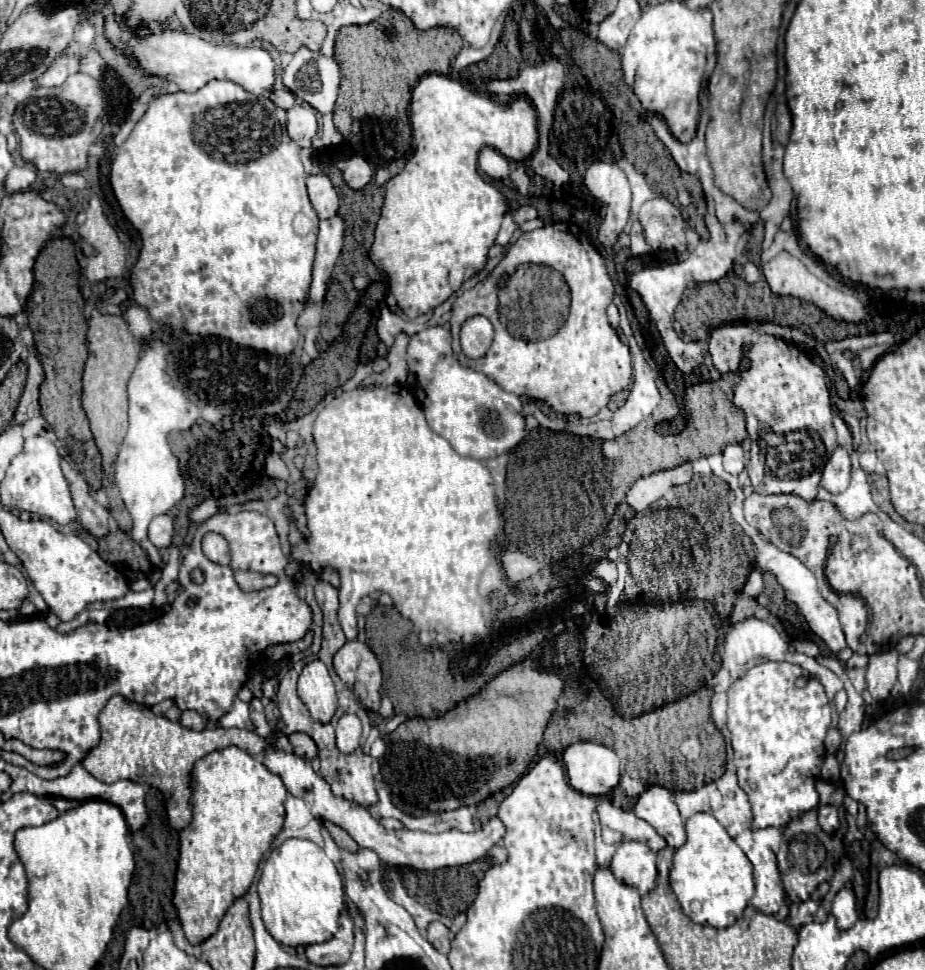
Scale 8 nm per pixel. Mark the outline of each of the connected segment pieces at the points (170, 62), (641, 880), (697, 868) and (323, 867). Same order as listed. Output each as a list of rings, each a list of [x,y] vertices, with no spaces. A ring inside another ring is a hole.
[[[114,14],[106,18],[106,36],[110,42],[118,46],[122,54],[136,58],[146,74],[158,74],[166,80],[172,80],[184,92],[196,92],[210,80],[230,80],[240,84],[244,90],[260,96],[266,90],[270,90],[274,84],[274,60],[268,54],[268,50],[262,48],[214,44],[194,34],[174,32],[174,30],[152,30],[146,26],[130,30],[130,28],[122,28],[120,20],[116,20]],[[122,32],[126,32],[128,36],[134,34],[138,38],[130,38],[126,42]]]
[[[620,842],[610,868],[616,878],[638,888],[640,894],[646,894],[656,886],[656,854],[644,842]]]
[[[698,812],[690,816],[686,820],[686,834],[686,844],[674,852],[674,866],[670,870],[672,890],[684,914],[694,922],[714,928],[732,926],[754,894],[752,864],[712,814]]]
[[[290,838],[272,850],[260,872],[258,894],[262,904],[262,920],[280,944],[320,944],[330,940],[338,930],[338,916],[344,908],[342,878],[326,852],[310,840]]]

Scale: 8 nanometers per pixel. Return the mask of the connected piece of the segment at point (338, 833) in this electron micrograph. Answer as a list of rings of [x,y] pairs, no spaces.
[[[324,820],[324,826],[326,826],[326,830],[330,832],[330,836],[334,838],[334,842],[336,842],[342,850],[348,850],[348,852],[360,852],[360,850],[362,850],[362,848],[352,840],[352,836],[350,836],[344,828],[340,828],[340,826],[336,826],[336,824],[328,822],[328,820]]]

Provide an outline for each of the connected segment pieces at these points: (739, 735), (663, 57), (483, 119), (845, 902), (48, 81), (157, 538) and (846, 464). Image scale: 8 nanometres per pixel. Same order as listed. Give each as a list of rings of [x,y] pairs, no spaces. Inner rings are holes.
[[[762,662],[738,678],[728,688],[728,730],[732,734],[734,764],[738,770],[740,788],[748,794],[754,812],[752,828],[776,826],[784,828],[792,818],[820,806],[816,780],[824,764],[824,736],[832,722],[830,702],[818,680],[804,668],[790,662]]]
[[[656,4],[652,12],[650,6],[646,6],[622,50],[626,84],[632,86],[644,110],[664,116],[668,128],[680,142],[690,142],[696,134],[698,92],[704,70],[710,66],[708,60],[712,60],[712,66],[716,62],[714,48],[716,42],[710,10],[688,10],[684,6],[662,8],[662,4]]]
[[[426,74],[412,90],[410,122],[414,136],[414,152],[404,170],[386,182],[386,196],[382,216],[376,224],[376,238],[370,248],[370,260],[378,270],[386,272],[390,292],[396,296],[398,306],[410,318],[426,314],[448,300],[464,280],[478,274],[490,246],[494,244],[502,218],[508,210],[504,196],[498,188],[478,174],[478,154],[490,146],[504,154],[508,160],[528,158],[538,142],[536,112],[526,98],[516,98],[512,104],[498,104],[490,96],[480,96],[464,88],[458,80],[442,74]]]
[[[842,888],[834,902],[832,902],[832,910],[830,914],[836,918],[836,926],[840,926],[840,930],[848,930],[854,926],[858,920],[858,910],[856,896],[852,890]]]
[[[62,54],[62,56],[56,58],[56,60],[52,62],[52,66],[50,66],[44,74],[40,74],[34,82],[36,82],[36,86],[62,86],[64,80],[66,80],[70,74],[74,74],[74,72],[78,72],[78,60],[72,58],[72,56],[68,56],[68,54]]]
[[[160,514],[148,528],[148,538],[156,548],[168,548],[174,538],[174,520],[168,514]]]
[[[836,448],[832,458],[824,466],[820,484],[830,494],[838,494],[848,488],[848,480],[850,480],[850,454],[844,448]]]

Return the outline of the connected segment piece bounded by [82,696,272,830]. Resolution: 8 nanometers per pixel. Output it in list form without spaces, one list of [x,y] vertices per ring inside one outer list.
[[[112,696],[106,708],[100,714],[102,740],[100,744],[88,752],[84,758],[84,768],[98,778],[100,782],[116,782],[122,778],[138,780],[146,778],[146,782],[158,788],[166,798],[168,822],[174,830],[182,830],[192,820],[192,768],[194,764],[214,752],[228,746],[238,746],[252,756],[262,756],[264,750],[272,744],[270,738],[262,738],[256,732],[239,728],[222,728],[212,726],[202,732],[194,732],[184,728],[180,722],[172,722],[166,716],[154,714],[148,706],[126,700],[124,696]]]

